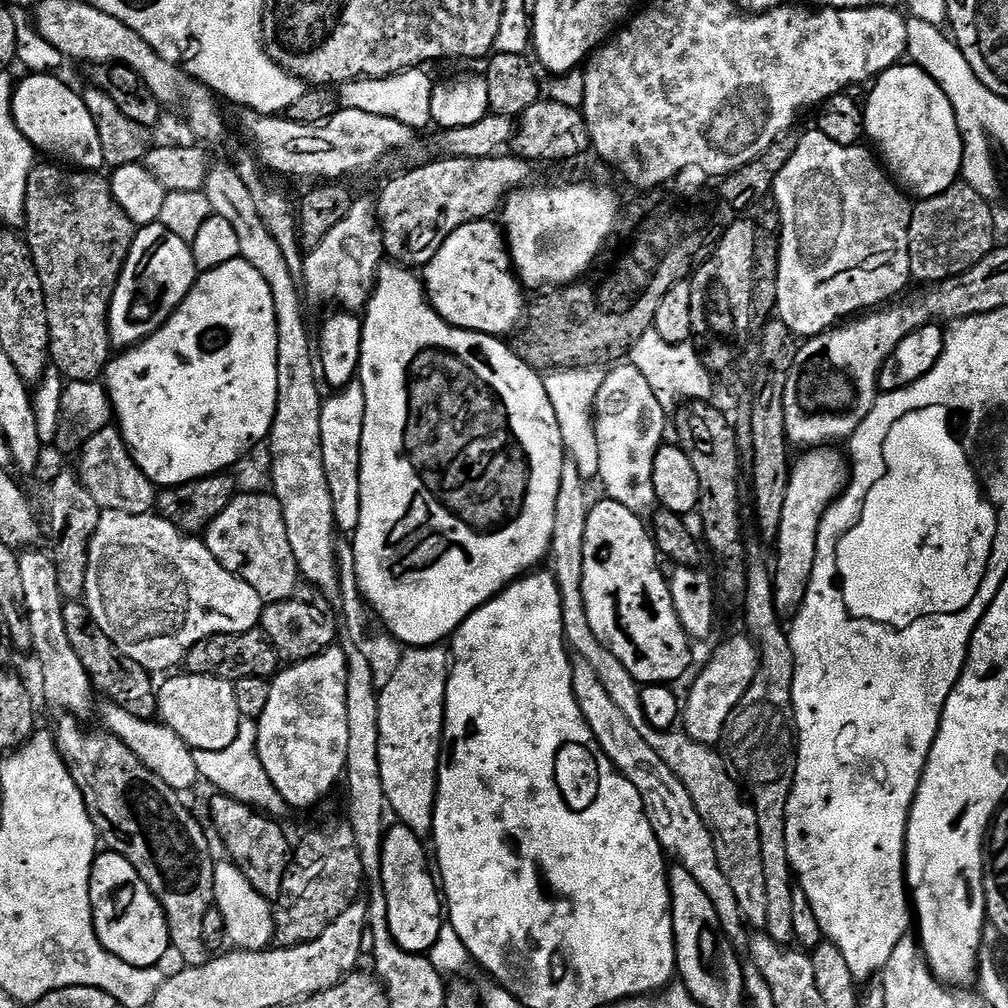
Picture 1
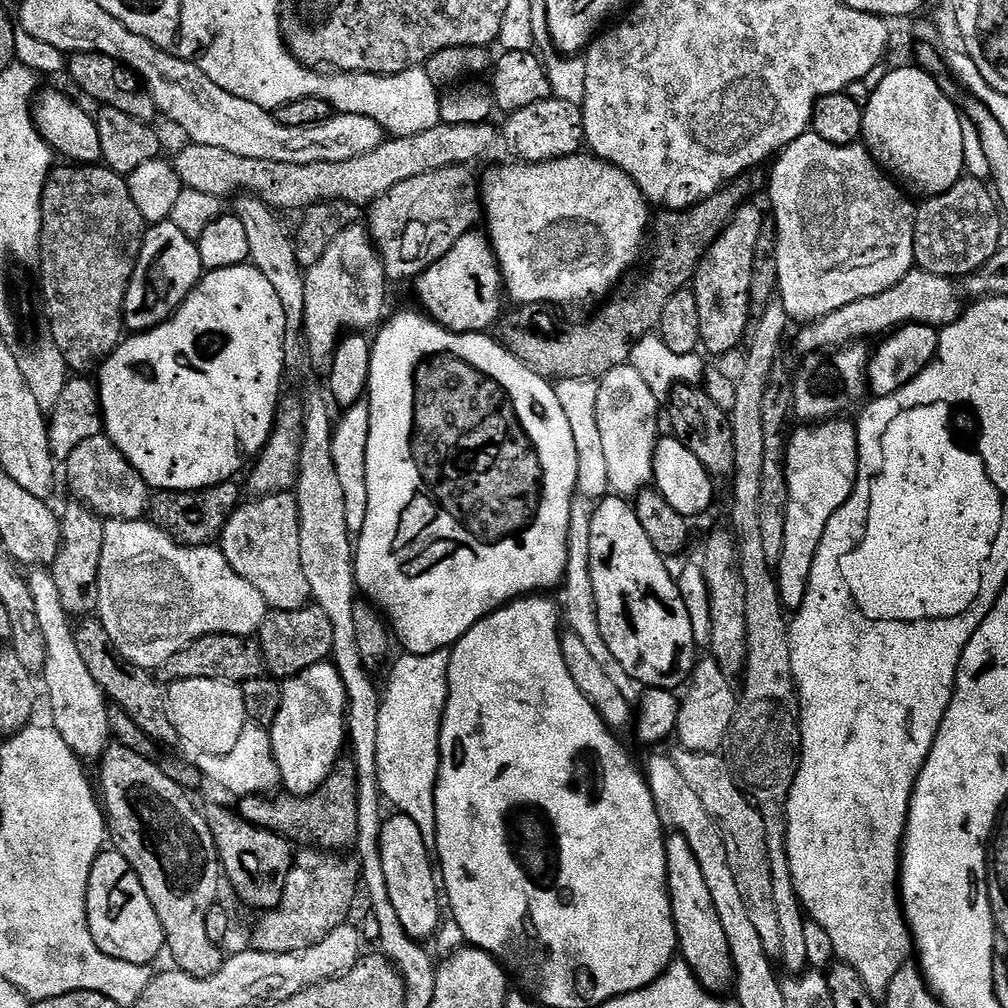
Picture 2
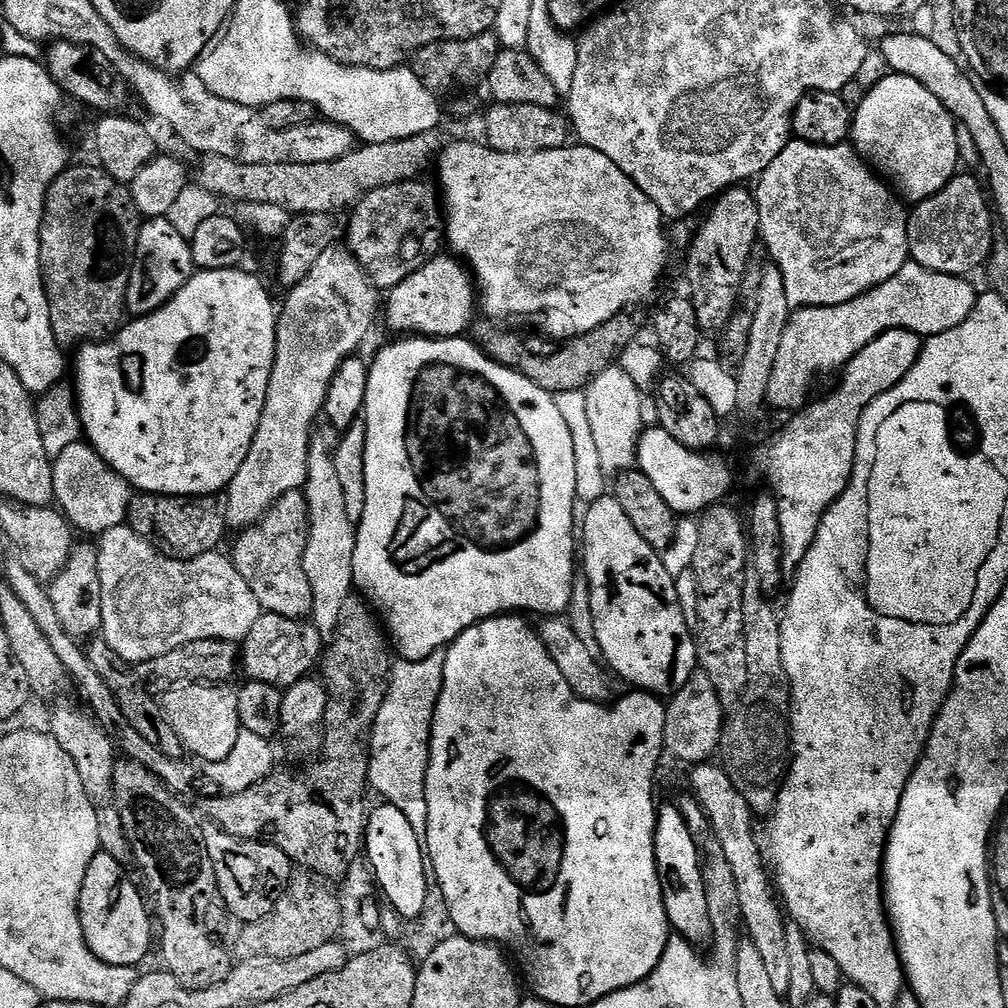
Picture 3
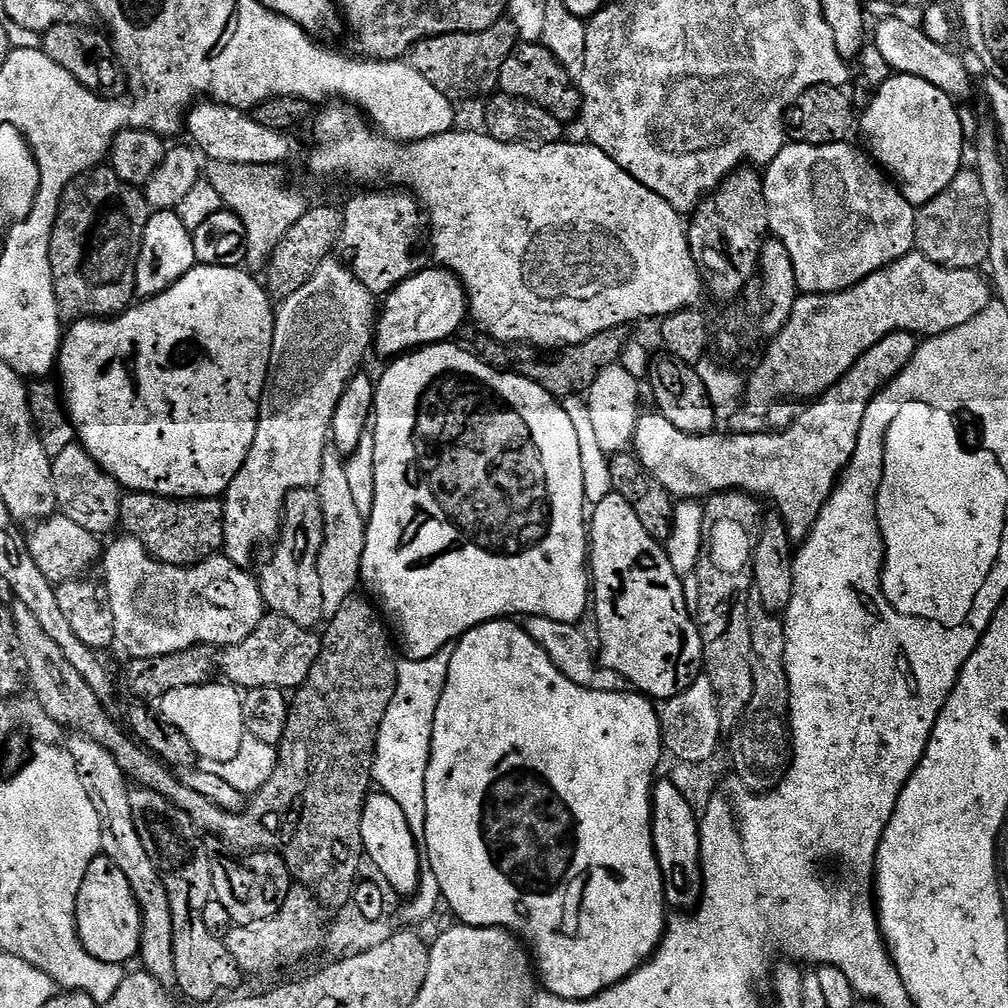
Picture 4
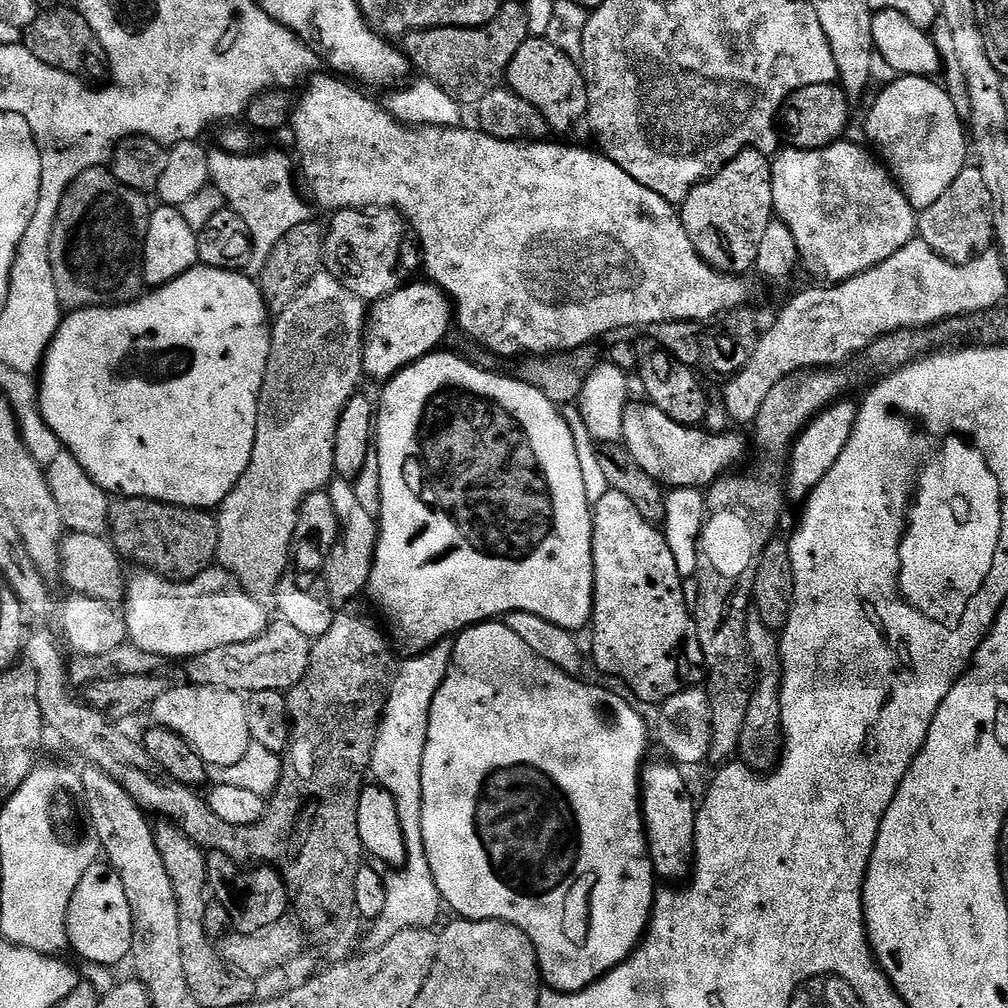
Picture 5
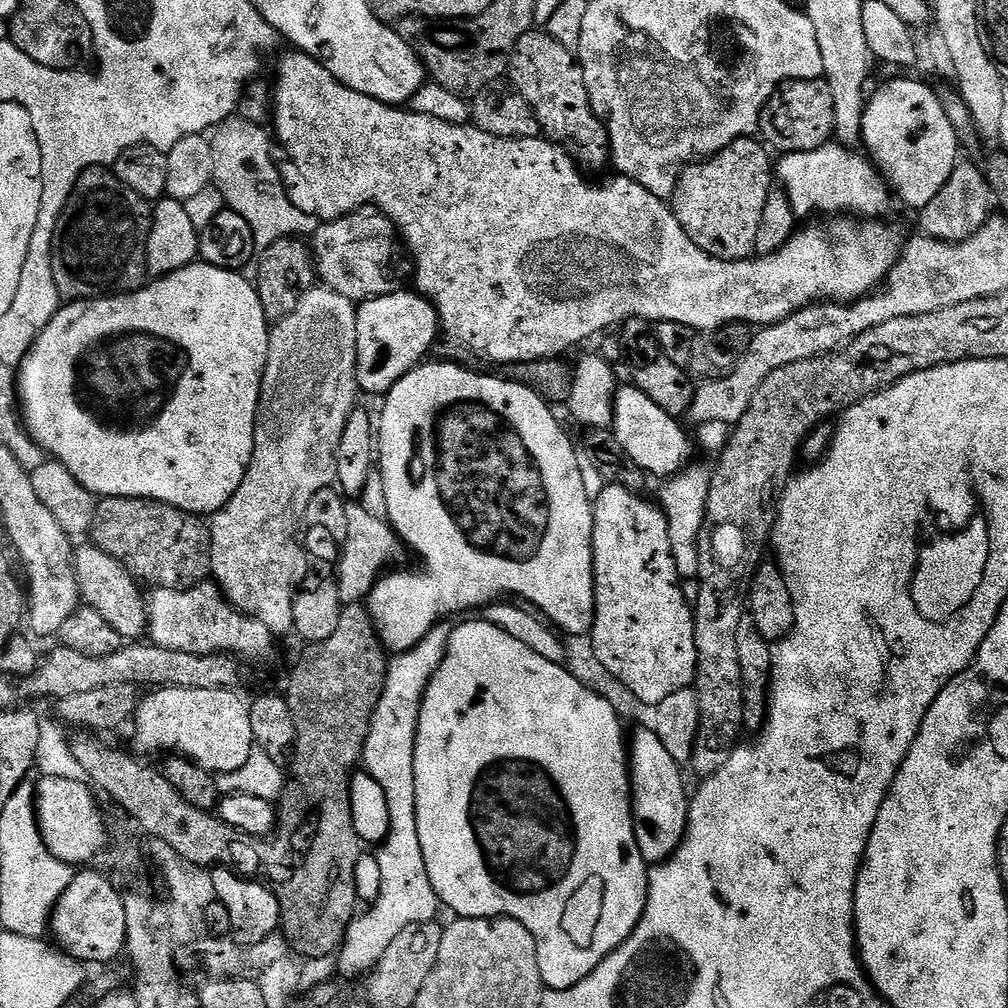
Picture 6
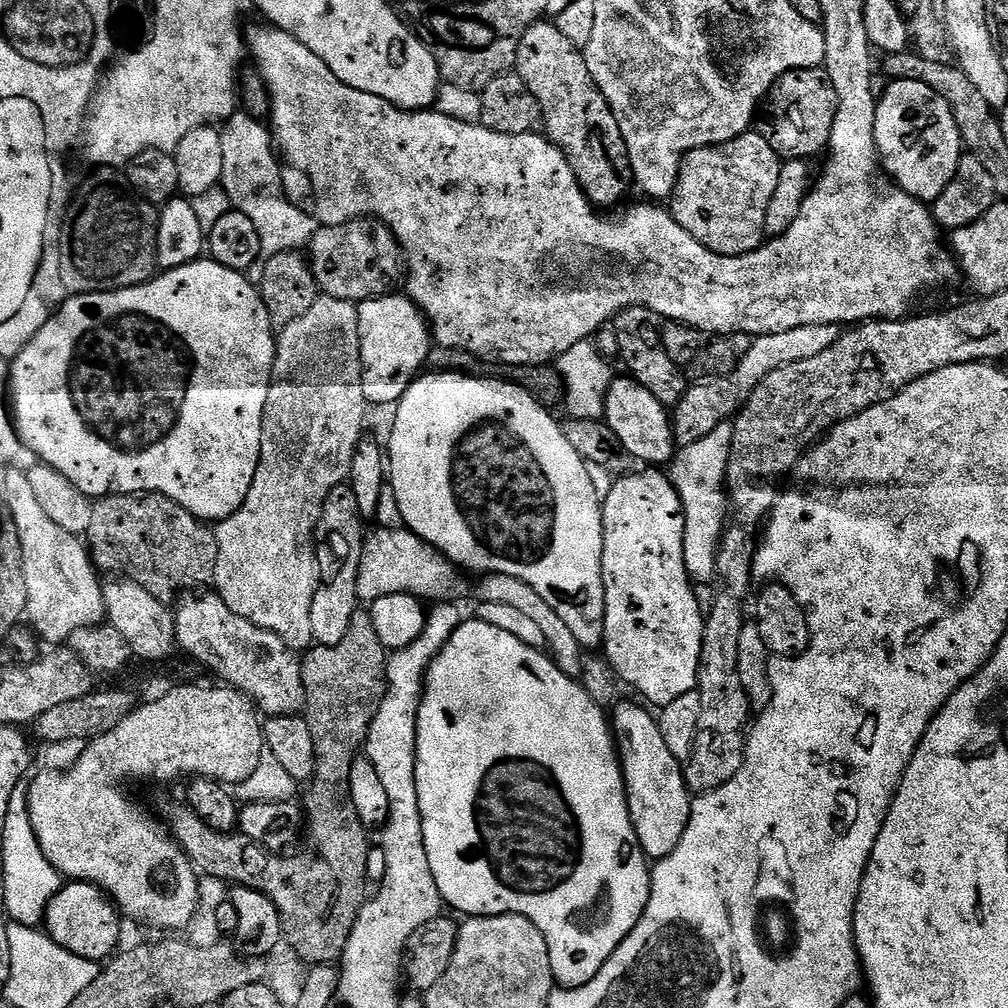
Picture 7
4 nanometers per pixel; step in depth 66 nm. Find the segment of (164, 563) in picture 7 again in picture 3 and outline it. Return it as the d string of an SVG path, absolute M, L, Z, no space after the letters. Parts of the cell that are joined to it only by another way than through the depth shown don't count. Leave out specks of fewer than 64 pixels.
M140 494L132 501L128 507L127 523L137 532L139 536L144 536L147 540L155 542L169 556L176 557L177 560L193 560L207 552L217 551L224 540L226 533L226 521L224 509L221 501L216 496L154 496L151 494Z

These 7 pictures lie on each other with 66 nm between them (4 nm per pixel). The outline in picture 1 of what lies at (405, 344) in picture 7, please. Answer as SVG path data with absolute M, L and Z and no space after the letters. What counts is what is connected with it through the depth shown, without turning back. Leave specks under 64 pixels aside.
M491 219L475 220L466 226L458 226L446 242L442 242L442 250L430 258L430 262L422 269L424 290L432 308L447 324L455 328L465 328L471 332L484 332L488 336L507 337L521 327L526 316L525 293L512 267L512 257L508 255L508 241L499 223Z

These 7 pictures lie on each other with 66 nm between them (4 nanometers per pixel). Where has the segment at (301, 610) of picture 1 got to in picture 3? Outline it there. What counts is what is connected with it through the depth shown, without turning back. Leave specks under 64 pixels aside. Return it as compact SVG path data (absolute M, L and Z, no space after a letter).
M264 612L258 622L250 630L250 634L242 641L242 672L245 672L249 681L257 680L263 684L269 684L281 690L287 690L298 681L305 679L312 667L321 663L322 657L326 651L326 636L321 629L317 628L315 623L307 619L295 620L294 618L282 618L278 614Z

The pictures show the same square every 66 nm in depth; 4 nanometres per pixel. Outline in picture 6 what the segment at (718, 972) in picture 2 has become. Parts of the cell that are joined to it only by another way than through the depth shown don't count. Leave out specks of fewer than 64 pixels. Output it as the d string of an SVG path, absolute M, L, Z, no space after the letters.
M640 728L630 736L630 779L636 837L644 859L655 866L672 859L688 835L690 792L684 789L682 766L670 758L662 738L651 728Z

